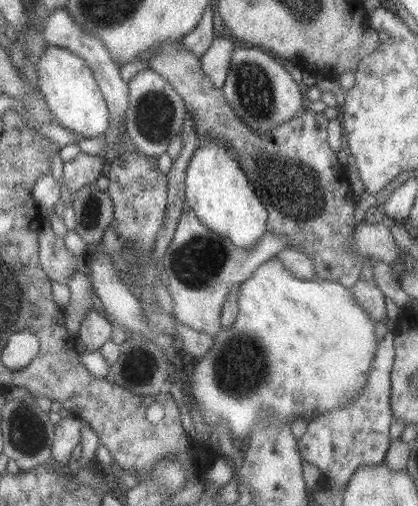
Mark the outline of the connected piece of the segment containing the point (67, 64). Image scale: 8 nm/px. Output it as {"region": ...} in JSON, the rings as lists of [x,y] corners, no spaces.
{"region":[[[49,46],[36,64],[36,74],[43,103],[59,127],[72,131],[81,139],[98,137],[108,129],[109,118],[102,94],[96,87],[93,73],[80,57],[60,47]]]}

